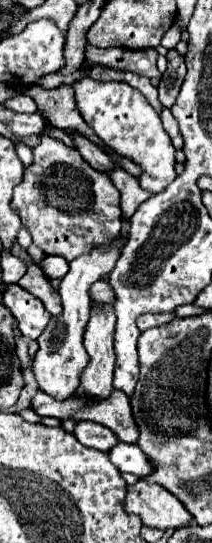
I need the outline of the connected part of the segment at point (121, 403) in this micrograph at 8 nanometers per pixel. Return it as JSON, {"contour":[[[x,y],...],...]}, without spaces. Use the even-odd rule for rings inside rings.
{"contour":[[[114,390],[110,398],[106,398],[106,402],[88,402],[88,406],[90,410],[86,410],[86,414],[78,414],[78,418],[110,428],[120,442],[136,444],[138,426],[132,418],[132,408],[126,394]]]}

